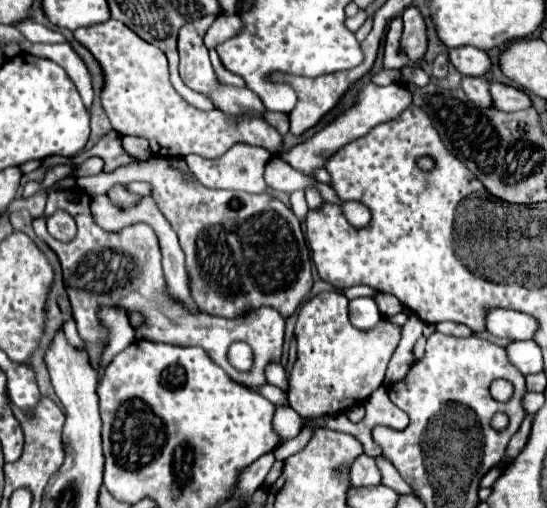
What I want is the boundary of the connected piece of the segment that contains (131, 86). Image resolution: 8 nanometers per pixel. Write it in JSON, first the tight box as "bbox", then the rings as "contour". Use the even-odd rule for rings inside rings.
{"bbox":[76,19,282,159],"contour":[[[108,19],[92,27],[76,31],[76,39],[90,49],[104,71],[104,87],[100,93],[102,107],[112,123],[112,129],[124,129],[124,133],[134,137],[144,137],[150,143],[150,149],[158,157],[170,157],[175,153],[177,158],[196,153],[206,159],[216,159],[232,147],[232,143],[252,143],[268,147],[272,153],[278,153],[282,147],[280,135],[260,117],[238,117],[232,119],[220,109],[200,111],[184,103],[176,95],[174,87],[168,81],[168,61],[166,55],[140,39],[124,23]]]}

